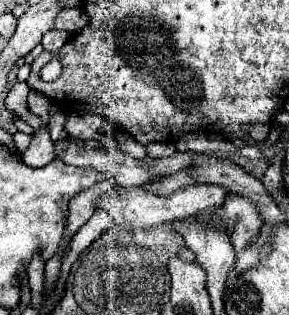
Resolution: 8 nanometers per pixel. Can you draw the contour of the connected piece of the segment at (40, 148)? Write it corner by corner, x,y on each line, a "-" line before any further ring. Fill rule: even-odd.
40,127
32,133
30,147
22,153
22,161
30,167
44,167
54,159
54,141
50,139
48,127

